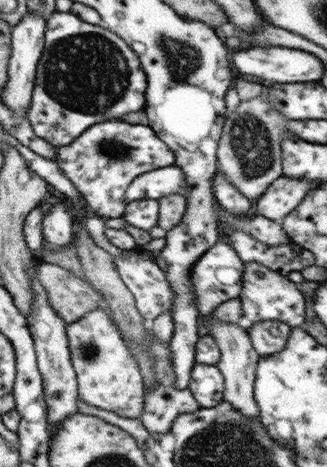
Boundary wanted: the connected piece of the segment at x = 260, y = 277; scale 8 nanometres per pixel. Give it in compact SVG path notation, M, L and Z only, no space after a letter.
M252 262L244 264L242 285L238 297L242 300L243 311L240 325L247 334L248 330L260 321L282 321L291 329L306 322L304 294L296 288L296 283L289 280L288 276L280 275L278 272L268 270L266 267Z

